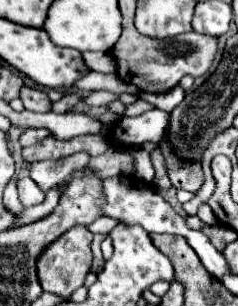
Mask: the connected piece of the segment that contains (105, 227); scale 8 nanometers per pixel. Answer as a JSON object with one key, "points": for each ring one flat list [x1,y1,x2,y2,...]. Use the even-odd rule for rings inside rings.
{"points":[[100,217,89,225,88,229,93,234,108,234,118,223,115,219]]}

